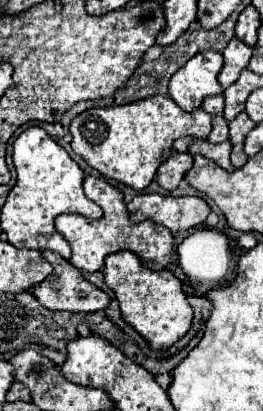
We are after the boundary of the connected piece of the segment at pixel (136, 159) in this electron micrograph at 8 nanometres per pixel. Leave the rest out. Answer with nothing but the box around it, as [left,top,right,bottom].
[69,95,211,191]

